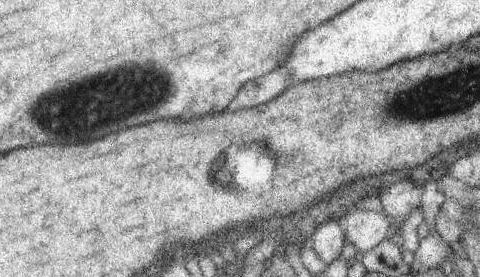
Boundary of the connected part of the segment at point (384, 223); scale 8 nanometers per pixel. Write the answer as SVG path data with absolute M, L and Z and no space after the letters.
M352 211L341 220L341 225L345 228L347 234L347 243L352 244L357 252L368 252L370 249L379 245L391 232L392 219L384 213L374 211Z

